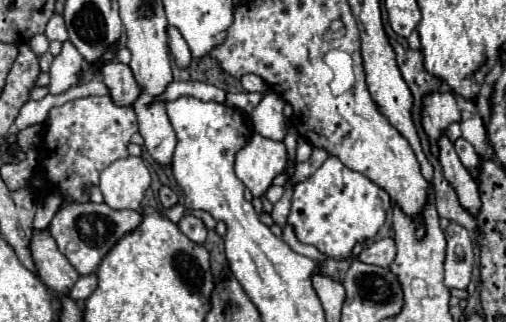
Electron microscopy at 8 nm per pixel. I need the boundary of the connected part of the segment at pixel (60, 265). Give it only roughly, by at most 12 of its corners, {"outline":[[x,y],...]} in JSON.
{"outline":[[47,229],[33,233],[41,281],[67,293],[79,279]]}

